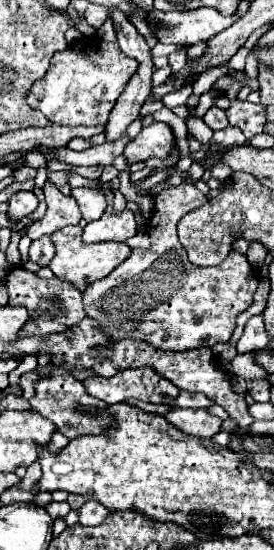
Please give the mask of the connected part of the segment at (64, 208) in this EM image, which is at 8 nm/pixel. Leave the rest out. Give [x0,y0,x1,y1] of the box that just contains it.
[26,184,82,240]

